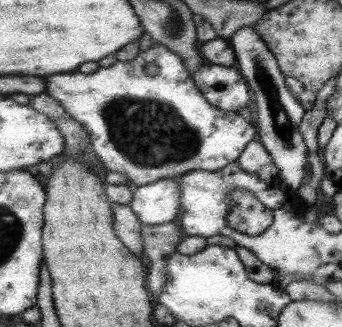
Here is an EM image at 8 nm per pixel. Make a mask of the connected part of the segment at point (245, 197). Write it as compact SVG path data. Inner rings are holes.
M245 188L233 190L233 210L229 214L229 223L243 233L257 236L271 228L274 214L255 194Z

